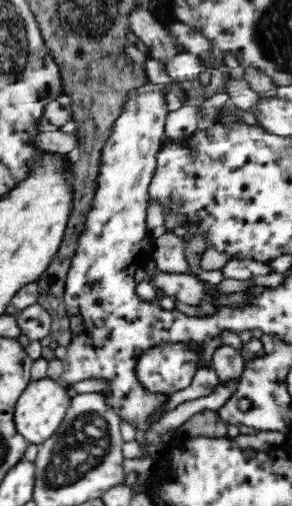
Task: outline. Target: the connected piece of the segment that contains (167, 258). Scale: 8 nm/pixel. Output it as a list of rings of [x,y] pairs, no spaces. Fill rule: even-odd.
[[[164,234],[155,239],[152,260],[159,273],[186,273],[188,264],[184,258],[182,237]]]

